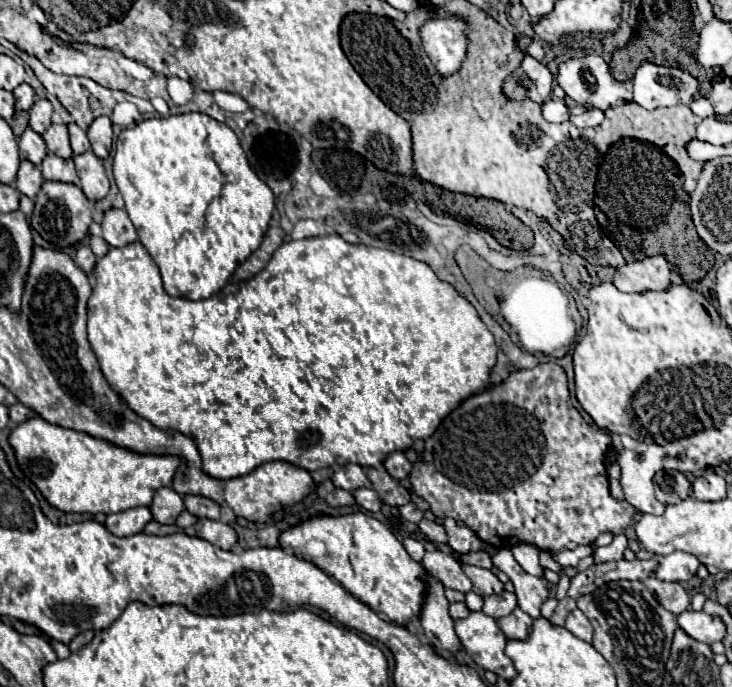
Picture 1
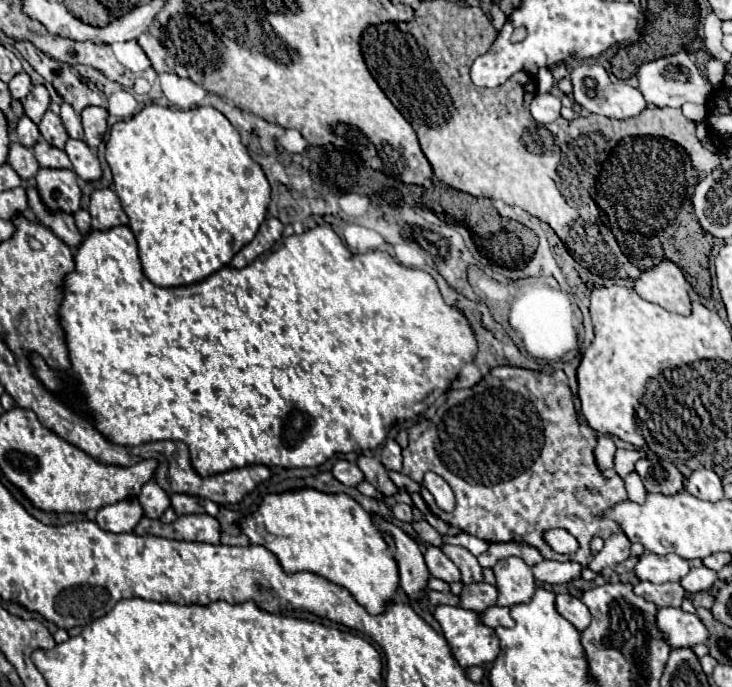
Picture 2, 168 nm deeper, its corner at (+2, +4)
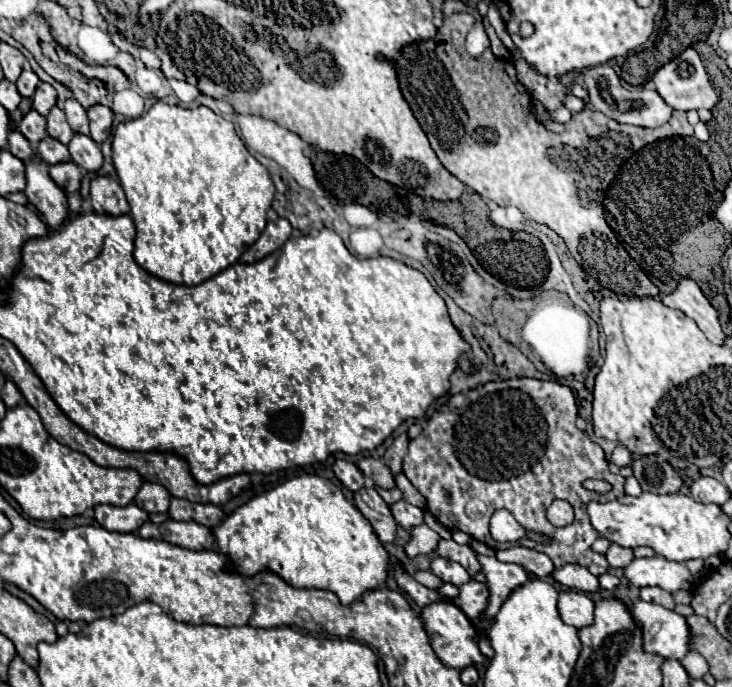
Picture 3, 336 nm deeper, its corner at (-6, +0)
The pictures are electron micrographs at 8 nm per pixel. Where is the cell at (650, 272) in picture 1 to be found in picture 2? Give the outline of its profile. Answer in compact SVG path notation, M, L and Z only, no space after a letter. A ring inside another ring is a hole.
M661 261L651 271L643 271L635 281L635 291L649 303L657 303L663 309L679 315L691 313L689 283L681 269L671 261Z

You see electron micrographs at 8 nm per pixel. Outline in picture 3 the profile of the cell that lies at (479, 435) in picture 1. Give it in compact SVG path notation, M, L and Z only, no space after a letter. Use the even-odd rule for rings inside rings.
M529 377L519 379L505 379L505 381L493 381L485 383L477 389L473 389L473 395L453 395L441 411L437 411L427 427L421 431L419 437L409 441L409 453L403 459L403 473L405 477L419 489L419 493L427 499L427 509L435 515L435 519L445 525L447 529L463 531L471 535L473 539L489 545L491 549L507 549L513 545L529 547L535 551L545 553L555 567L563 567L567 563L577 563L587 567L593 575L603 575L609 569L609 563L605 555L599 555L591 549L593 541L603 537L599 531L593 529L587 505L591 501L607 503L617 497L625 495L625 477L613 475L607 467L607 459L603 449L589 439L585 431L579 431L575 425L575 419L579 415L579 407L575 403L575 395L567 385L561 385L557 381L539 381ZM587 479L605 479L613 485L613 491L607 495L599 495L593 491L587 491L583 487L583 481ZM563 499L571 503L575 511L575 521L565 527L553 527L549 519L545 517L547 507L551 501ZM507 509L525 529L541 531L549 535L553 541L549 545L541 545L529 539L521 539L517 543L499 543L489 533L489 519L495 511Z

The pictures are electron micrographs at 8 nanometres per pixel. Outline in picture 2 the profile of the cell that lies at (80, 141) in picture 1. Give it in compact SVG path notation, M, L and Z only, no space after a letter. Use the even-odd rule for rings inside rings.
M69 103L61 105L61 113L59 113L69 137L73 139L83 139L83 127L81 127L81 117L73 111L73 107Z

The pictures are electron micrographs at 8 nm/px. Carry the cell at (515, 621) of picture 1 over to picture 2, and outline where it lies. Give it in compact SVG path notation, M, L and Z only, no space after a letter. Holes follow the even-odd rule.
M489 607L487 611L479 613L481 617L481 623L495 629L495 627L511 627L513 625L513 619L509 615L509 609L507 607Z

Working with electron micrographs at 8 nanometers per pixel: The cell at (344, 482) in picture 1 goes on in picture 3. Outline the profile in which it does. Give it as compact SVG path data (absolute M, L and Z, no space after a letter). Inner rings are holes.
M337 459L335 465L333 465L333 473L335 477L351 491L359 491L365 487L365 477L363 473L357 469L355 463L351 461L345 461L345 459Z

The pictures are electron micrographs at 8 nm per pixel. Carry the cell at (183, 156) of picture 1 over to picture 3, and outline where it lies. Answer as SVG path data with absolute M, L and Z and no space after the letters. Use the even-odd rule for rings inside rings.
M157 101L143 117L119 123L113 132L112 161L137 227L135 261L147 273L175 285L199 285L221 273L251 247L267 223L275 187L267 169L247 151L231 121L209 107L183 109Z

